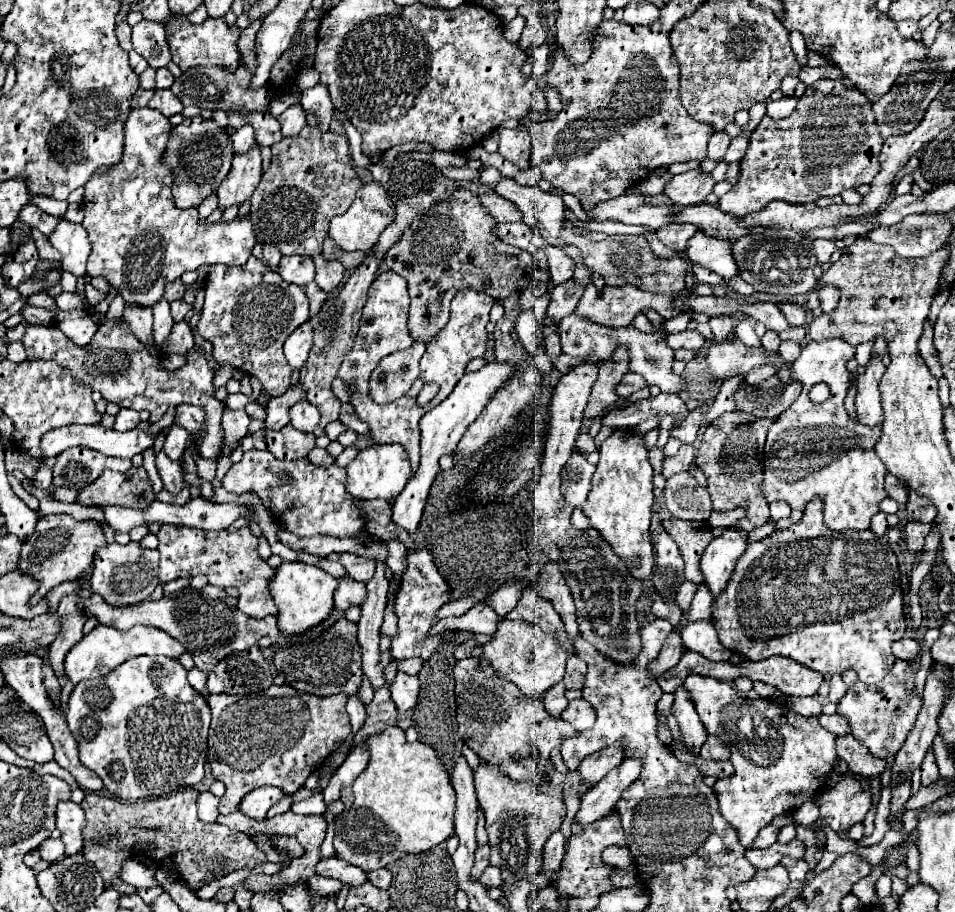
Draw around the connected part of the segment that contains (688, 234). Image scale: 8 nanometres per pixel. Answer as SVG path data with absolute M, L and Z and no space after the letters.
M668 224L664 228L658 228L658 240L672 248L672 250L684 250L688 246L688 240L698 232L698 228L694 224Z

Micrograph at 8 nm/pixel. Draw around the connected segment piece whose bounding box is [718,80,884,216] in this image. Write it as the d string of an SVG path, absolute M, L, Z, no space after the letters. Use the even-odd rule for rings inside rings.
M818 80L808 86L800 96L796 110L788 118L770 118L768 114L760 120L758 128L750 134L750 146L746 156L740 160L740 180L738 184L720 198L718 208L736 216L744 216L748 212L756 212L764 208L770 200L784 200L790 204L814 202L820 196L836 196L846 188L858 188L862 184L870 184L874 176L880 172L878 154L882 150L884 140L880 138L874 116L870 110L870 100L858 90L846 88L840 80ZM810 174L822 174L824 182L820 186L808 182Z

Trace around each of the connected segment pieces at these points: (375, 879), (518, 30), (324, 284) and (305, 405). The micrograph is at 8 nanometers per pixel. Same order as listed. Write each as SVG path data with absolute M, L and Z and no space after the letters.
M380 868L380 870L372 870L368 872L368 880L378 886L380 890L388 890L390 884L392 884L392 874L388 868Z
M518 14L514 20L504 22L504 34L506 34L506 38L508 38L508 40L518 42L518 40L520 40L520 36L522 36L524 26L526 26L526 18L524 18L524 16L520 16L520 14Z
M320 254L312 256L312 262L316 266L316 284L326 292L334 290L346 276L346 270L340 262L328 262Z
M300 400L290 408L290 424L300 432L314 432L320 424L320 412L308 400Z

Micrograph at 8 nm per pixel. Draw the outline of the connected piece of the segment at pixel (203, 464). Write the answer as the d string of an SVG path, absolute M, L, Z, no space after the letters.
M198 456L196 458L196 464L198 464L198 474L200 478L212 482L216 478L216 460L208 460L208 458L202 458Z

